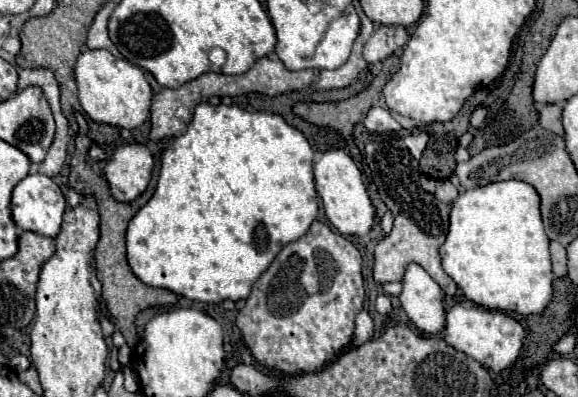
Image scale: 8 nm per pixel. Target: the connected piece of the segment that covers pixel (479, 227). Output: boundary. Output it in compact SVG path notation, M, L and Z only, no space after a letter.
M511 179L501 183L489 183L485 187L469 189L459 195L451 207L451 223L447 241L441 247L441 261L445 273L463 289L465 297L485 309L499 309L519 315L541 313L553 297L553 271L549 255L549 237L545 235L539 193L525 181Z

